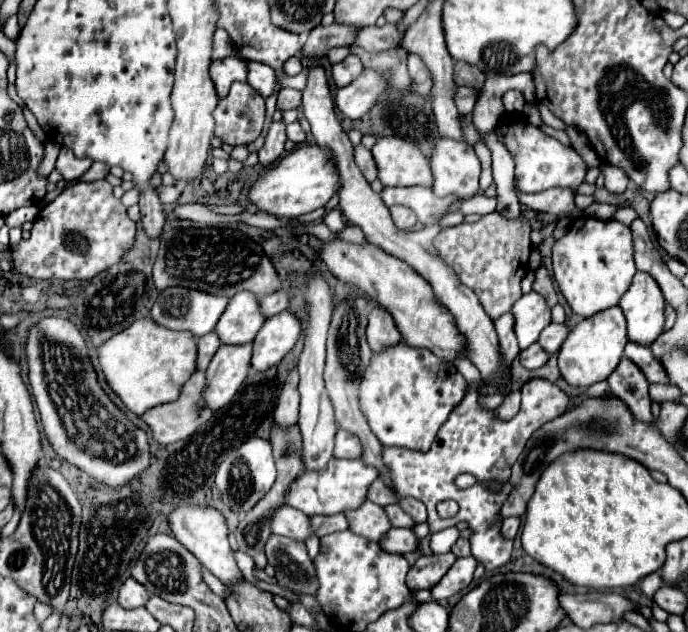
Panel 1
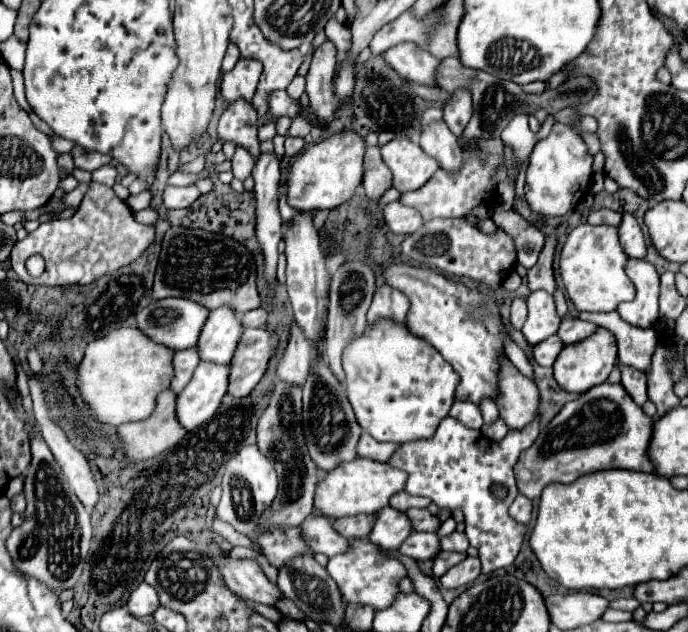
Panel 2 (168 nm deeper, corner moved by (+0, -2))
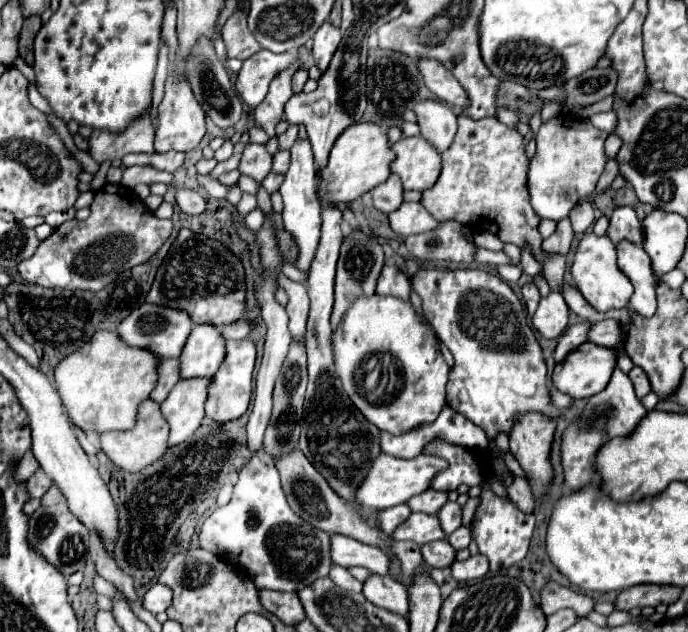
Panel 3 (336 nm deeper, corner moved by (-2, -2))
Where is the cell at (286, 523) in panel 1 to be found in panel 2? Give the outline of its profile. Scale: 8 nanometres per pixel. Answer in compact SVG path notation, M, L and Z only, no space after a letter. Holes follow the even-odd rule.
M309 514L299 526L299 530L301 530L301 536L305 536L307 546L313 552L321 552L325 556L335 556L345 552L349 542L347 538L337 536L337 532L333 532L329 518L317 516L317 514Z

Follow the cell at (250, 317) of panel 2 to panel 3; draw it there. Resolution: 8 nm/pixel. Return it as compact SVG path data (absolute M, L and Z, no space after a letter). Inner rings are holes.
M243 318L221 328L221 336L225 340L243 340L243 338L247 338L249 332L251 332L251 322L247 322Z

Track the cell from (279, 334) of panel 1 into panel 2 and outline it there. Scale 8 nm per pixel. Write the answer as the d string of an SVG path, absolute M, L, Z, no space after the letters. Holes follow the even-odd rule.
M247 328L239 340L231 360L229 394L235 398L247 396L263 378L269 360L279 348L279 336L267 328Z

